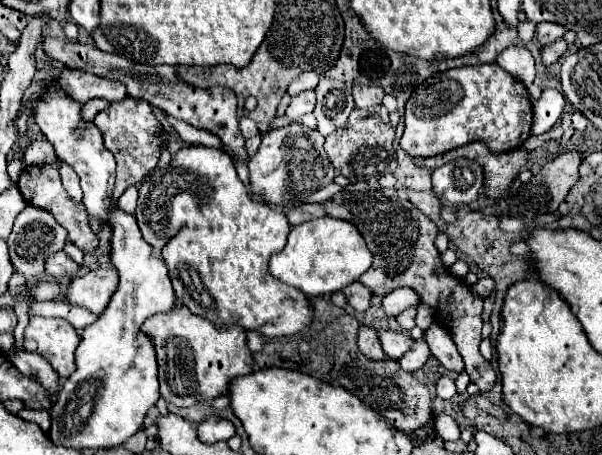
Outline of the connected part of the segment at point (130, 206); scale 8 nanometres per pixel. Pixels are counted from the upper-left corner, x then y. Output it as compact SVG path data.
M129 186L129 188L121 194L119 204L121 204L121 208L123 208L123 210L133 212L133 210L135 210L135 206L137 206L137 188L135 188L135 186Z

